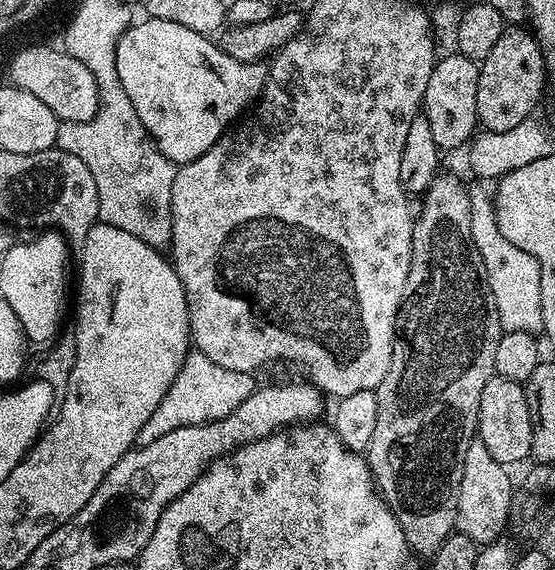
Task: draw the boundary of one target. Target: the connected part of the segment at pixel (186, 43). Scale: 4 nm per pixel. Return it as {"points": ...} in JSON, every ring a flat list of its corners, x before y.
{"points":[[150,17,144,20,144,23,132,22,119,39,115,49,117,77,121,81,121,89,125,89,125,97,129,97,133,109,137,109,141,125,145,125,145,129,155,140,155,148,170,163,182,165,205,154,244,114,242,111,247,106,248,110,258,100,267,84,269,67,263,61,237,61,221,51,218,42,193,29,185,29,185,25,177,25,177,21]]}

